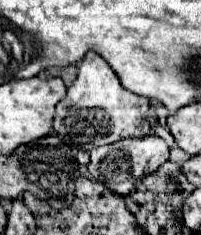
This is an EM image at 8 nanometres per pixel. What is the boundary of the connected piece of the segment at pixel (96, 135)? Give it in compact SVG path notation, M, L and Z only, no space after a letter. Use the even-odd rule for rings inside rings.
M89 50L77 64L77 70L77 78L67 88L67 96L55 108L53 130L57 136L67 144L89 152L125 136L149 134L149 124L145 122L149 100L125 90L115 70L97 52Z

